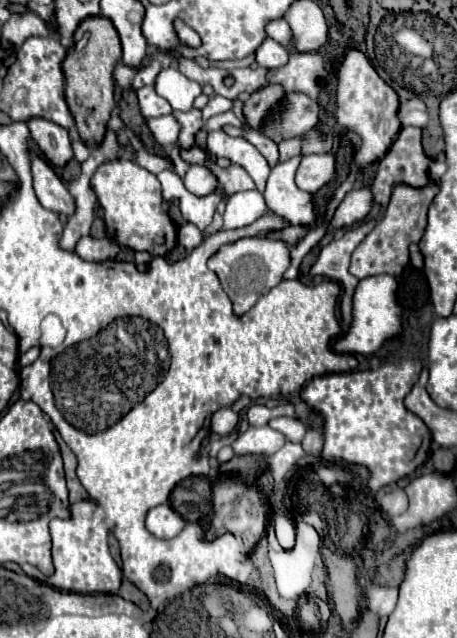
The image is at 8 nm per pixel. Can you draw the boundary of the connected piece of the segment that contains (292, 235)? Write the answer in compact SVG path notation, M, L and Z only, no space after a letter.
M289 225L285 231L281 233L273 233L273 237L279 237L279 239L285 239L287 243L295 245L299 239L303 239L307 235L307 231L311 231L311 227L301 227L301 225Z

